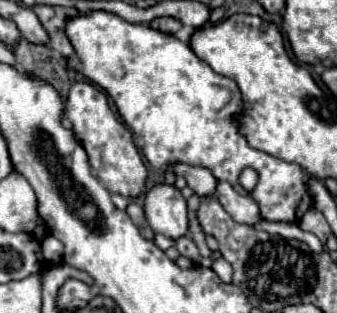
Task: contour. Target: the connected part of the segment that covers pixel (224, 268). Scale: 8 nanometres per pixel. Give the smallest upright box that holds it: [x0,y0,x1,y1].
[210,258,232,284]

